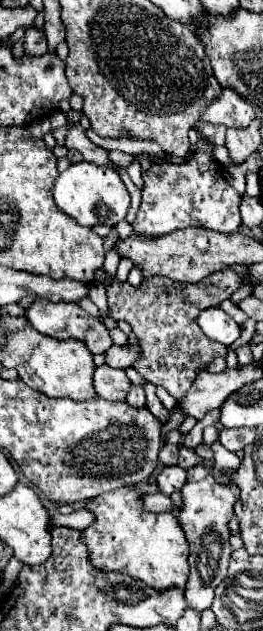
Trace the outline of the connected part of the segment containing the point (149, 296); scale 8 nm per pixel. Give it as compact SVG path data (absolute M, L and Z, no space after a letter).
M224 268L208 278L188 284L172 282L164 276L150 276L138 288L132 288L130 282L120 282L116 276L106 284L108 292L108 310L114 320L126 320L138 340L142 358L132 366L154 386L164 386L176 400L180 400L192 386L198 372L206 370L208 362L214 358L226 356L226 348L208 340L196 323L198 314L206 308L220 306L236 290L244 286L240 274L232 268Z

